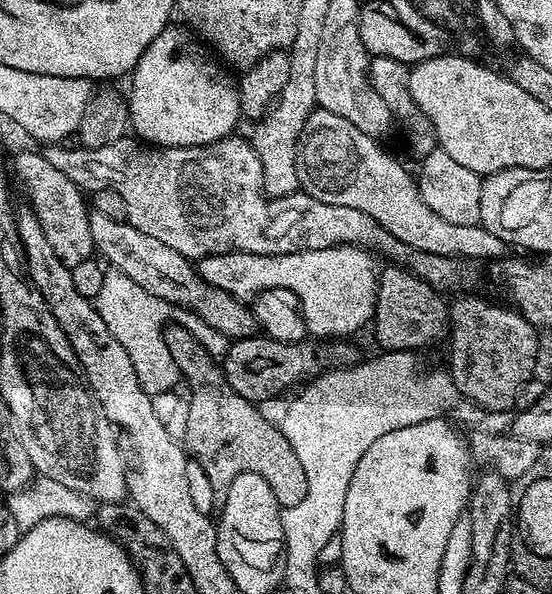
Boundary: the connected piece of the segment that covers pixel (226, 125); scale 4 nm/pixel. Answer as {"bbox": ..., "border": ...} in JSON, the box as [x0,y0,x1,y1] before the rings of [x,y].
{"bbox":[128,27,241,148],"border":[[[166,27],[152,40],[131,74],[128,93],[132,132],[144,142],[158,148],[167,146],[203,146],[230,136],[241,121],[236,82],[225,73],[224,66],[186,28]]]}

